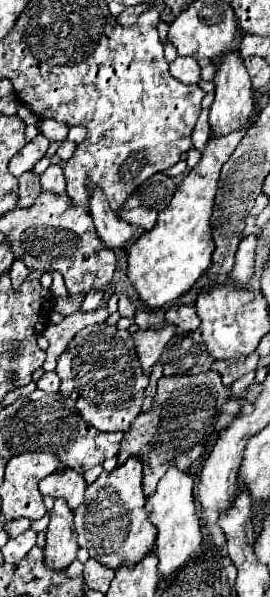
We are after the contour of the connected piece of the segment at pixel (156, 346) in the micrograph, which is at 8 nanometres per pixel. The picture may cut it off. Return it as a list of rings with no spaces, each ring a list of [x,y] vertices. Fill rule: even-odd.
[[[167,324],[165,328],[159,328],[159,330],[137,330],[133,334],[137,352],[139,352],[139,362],[143,364],[145,374],[151,372],[151,368],[159,360],[161,352],[165,350],[165,346],[167,346],[167,342],[171,340],[173,334],[175,334],[173,324]]]

